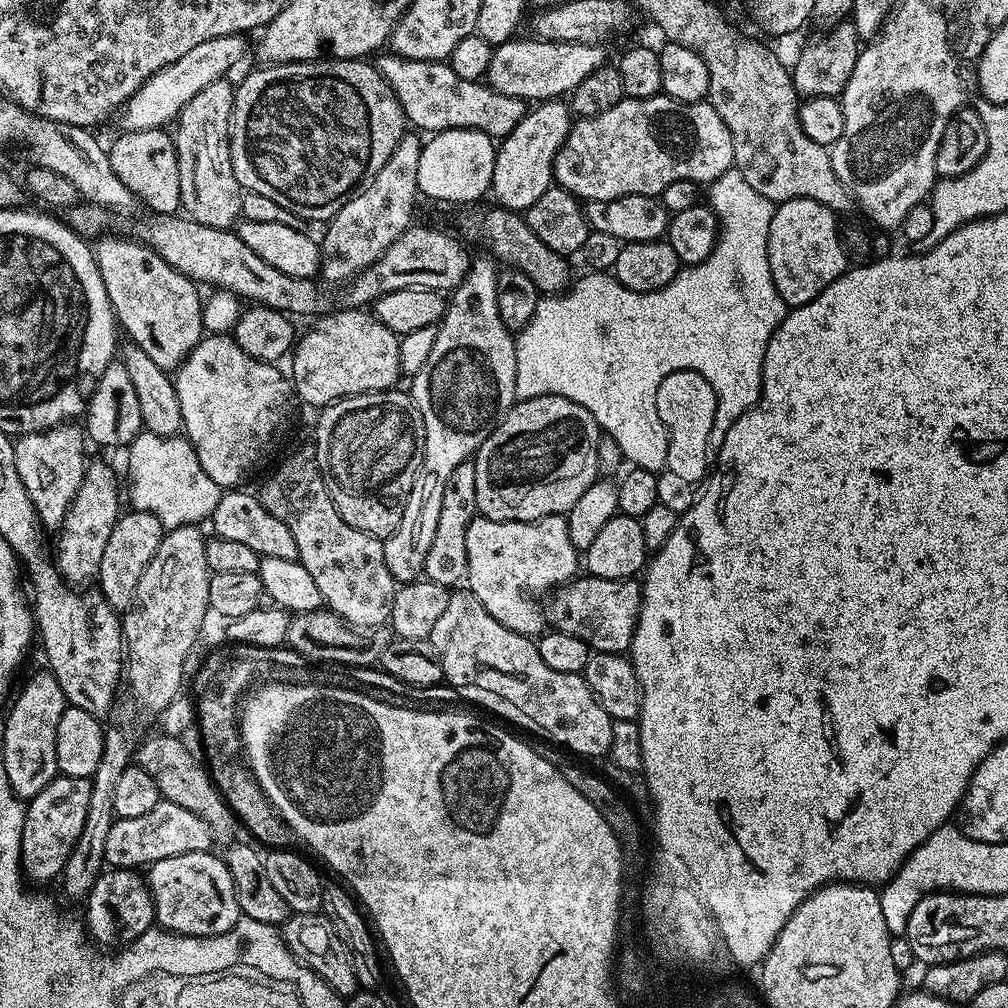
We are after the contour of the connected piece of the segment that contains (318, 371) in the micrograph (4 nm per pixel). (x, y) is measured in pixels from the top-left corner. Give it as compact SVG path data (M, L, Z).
M341 307L340 312L321 315L316 325L308 333L301 335L291 353L292 372L290 379L297 397L300 396L316 410L323 409L336 400L348 396L357 396L367 392L386 392L397 387L396 379L402 376L400 371L400 337L390 330L371 311L364 308Z

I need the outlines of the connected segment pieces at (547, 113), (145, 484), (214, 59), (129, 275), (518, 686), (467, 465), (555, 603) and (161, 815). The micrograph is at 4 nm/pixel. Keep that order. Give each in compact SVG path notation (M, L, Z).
M563 99L545 100L529 107L522 122L518 122L518 126L514 126L514 130L499 141L490 189L491 195L496 195L495 203L499 207L523 213L534 206L548 188L553 187L552 167L573 123L573 113Z
M141 431L126 450L128 468L132 476L129 504L135 511L150 512L162 522L165 531L172 531L182 525L201 523L209 519L223 496L223 489L208 475L197 456L197 452L184 436L156 436L152 432Z
M237 34L210 38L210 42L198 42L198 46L194 46L194 50L189 50L187 54L182 54L178 62L155 72L124 103L123 108L118 112L121 124L119 127L123 131L133 132L134 130L154 130L171 125L194 94L198 94L200 90L215 80L223 80L229 75L227 72L244 56L244 40L243 35Z
M105 234L95 241L96 265L119 327L147 356L166 370L175 370L204 339L204 300L197 281L183 276L147 244Z
M452 592L446 611L434 625L431 641L440 655L447 687L461 696L468 688L486 690L500 696L516 712L517 729L537 728L556 744L577 752L580 756L608 756L612 722L610 714L598 706L590 686L586 686L583 675L566 674L550 670L538 654L536 640L514 630L506 630L473 592Z
M469 459L462 462L462 466L458 466L458 470L450 474L450 482L446 482L446 494L442 494L442 510L438 514L438 527L434 529L434 542L430 542L430 550L426 553L424 563L423 575L427 579L451 589L459 580L461 583L467 577L466 530L477 515L476 466Z
M580 574L551 593L546 620L555 631L582 638L592 652L627 653L632 647L640 613L642 584L639 579L611 580Z
M161 799L150 814L141 814L138 818L118 818L110 826L110 834L105 840L104 863L109 869L143 869L162 858L174 858L174 854L194 854L206 852L213 847L210 830L196 814L178 806L174 802Z

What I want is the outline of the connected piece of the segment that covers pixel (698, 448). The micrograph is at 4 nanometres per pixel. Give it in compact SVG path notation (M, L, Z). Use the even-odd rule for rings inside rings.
M675 371L658 386L655 405L668 434L665 469L693 485L701 483L710 468L708 448L715 431L717 395L713 386L697 371Z

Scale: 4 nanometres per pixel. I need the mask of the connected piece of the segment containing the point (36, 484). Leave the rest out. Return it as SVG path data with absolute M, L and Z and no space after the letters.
M65 422L57 428L47 428L45 432L19 437L12 445L14 466L18 466L18 476L22 478L22 484L30 494L30 502L34 506L36 517L45 529L56 530L63 525L70 502L74 502L74 494L78 494L78 486L82 486L86 467L86 436L74 425L75 423Z

